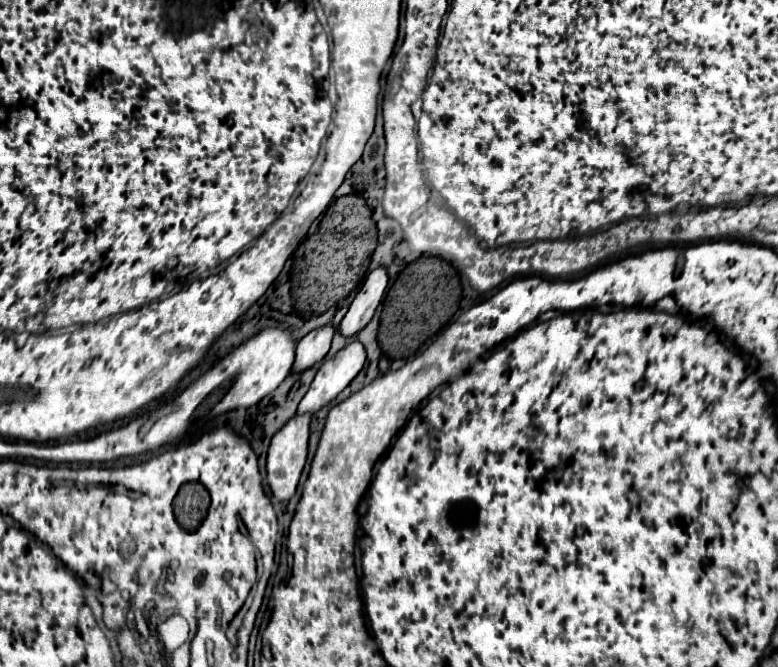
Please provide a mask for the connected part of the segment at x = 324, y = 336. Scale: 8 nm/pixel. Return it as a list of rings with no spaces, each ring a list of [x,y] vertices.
[[[322,326],[318,330],[308,332],[296,348],[296,360],[292,366],[292,372],[306,372],[308,368],[312,368],[316,362],[322,362],[324,356],[330,350],[330,340],[334,336],[336,328],[332,326]]]

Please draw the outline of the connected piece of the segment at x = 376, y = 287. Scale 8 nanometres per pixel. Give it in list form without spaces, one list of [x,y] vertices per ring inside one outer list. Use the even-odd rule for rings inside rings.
[[[376,268],[368,274],[366,282],[362,284],[360,292],[356,294],[354,302],[350,304],[346,316],[342,318],[340,326],[338,326],[338,332],[346,338],[354,338],[358,332],[362,332],[368,324],[368,320],[372,320],[382,296],[384,296],[384,290],[388,286],[388,272],[386,268]]]

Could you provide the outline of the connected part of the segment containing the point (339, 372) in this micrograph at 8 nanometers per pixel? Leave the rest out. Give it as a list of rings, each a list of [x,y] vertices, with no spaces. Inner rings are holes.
[[[358,340],[344,346],[334,358],[324,360],[310,390],[300,400],[296,414],[316,414],[320,408],[330,404],[356,378],[364,362],[366,350]]]

